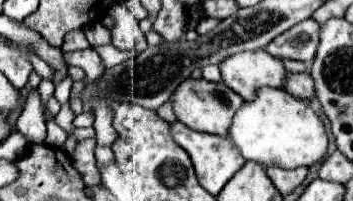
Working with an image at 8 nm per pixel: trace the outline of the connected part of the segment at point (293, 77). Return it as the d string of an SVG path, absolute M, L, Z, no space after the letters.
M286 71L282 87L290 95L294 95L298 99L310 99L310 97L314 97L314 81L312 81L310 73L290 73L290 71Z

